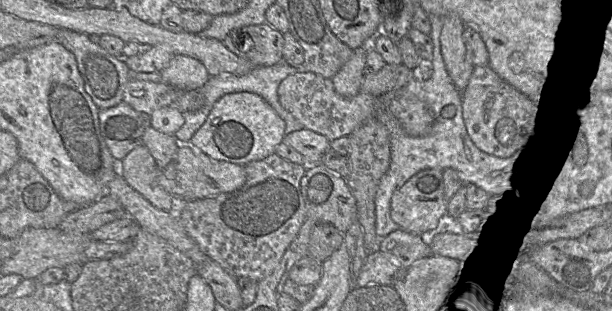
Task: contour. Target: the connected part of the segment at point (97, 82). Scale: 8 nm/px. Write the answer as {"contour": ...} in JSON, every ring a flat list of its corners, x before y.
{"contour":[[59,28,56,40,74,54,85,90,99,109,110,108,123,101,124,89,130,79,130,70,122,57,108,53,99,45,97,39,70,29]]}

